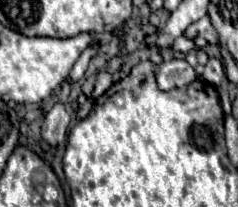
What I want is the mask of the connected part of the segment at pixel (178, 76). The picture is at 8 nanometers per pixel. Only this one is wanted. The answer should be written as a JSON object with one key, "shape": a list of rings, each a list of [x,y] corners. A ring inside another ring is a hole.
{"shape":[[[172,59],[158,65],[156,83],[160,91],[170,91],[176,87],[186,87],[196,79],[194,69],[184,59]]]}

